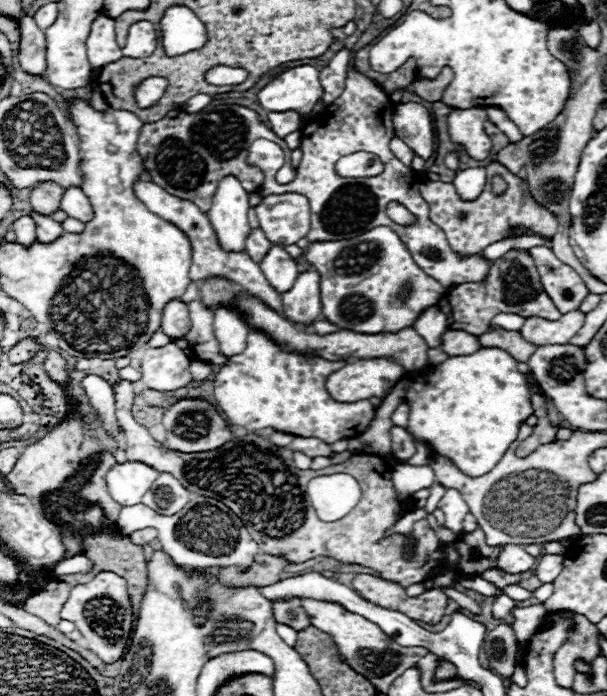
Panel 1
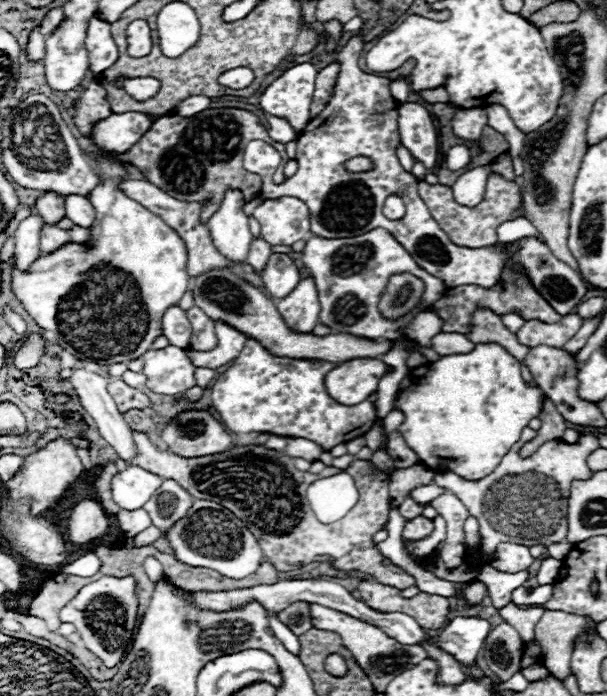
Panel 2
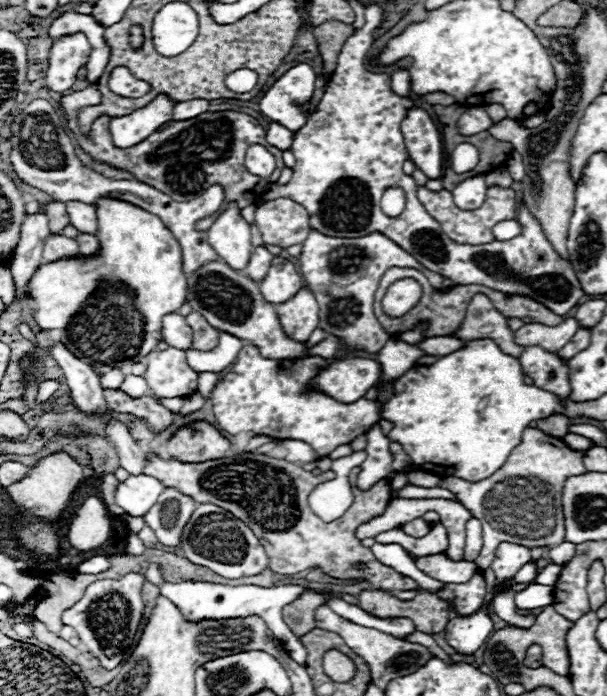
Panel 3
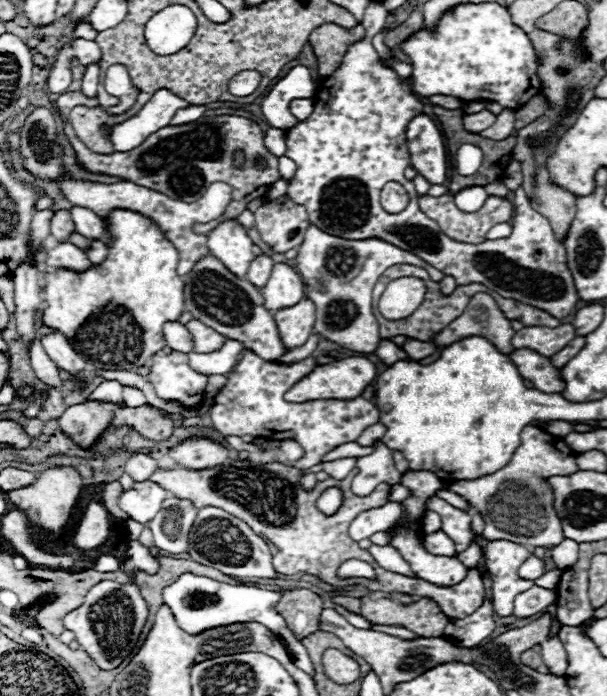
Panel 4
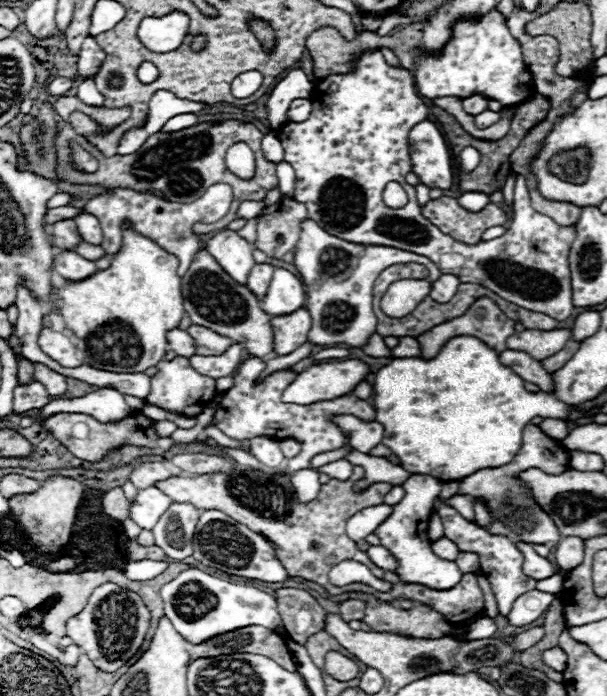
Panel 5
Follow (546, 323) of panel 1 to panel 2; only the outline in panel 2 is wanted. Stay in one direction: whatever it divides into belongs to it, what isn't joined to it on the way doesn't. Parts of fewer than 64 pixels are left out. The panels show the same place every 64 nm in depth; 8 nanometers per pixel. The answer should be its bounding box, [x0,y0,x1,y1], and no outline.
[516,312,582,348]

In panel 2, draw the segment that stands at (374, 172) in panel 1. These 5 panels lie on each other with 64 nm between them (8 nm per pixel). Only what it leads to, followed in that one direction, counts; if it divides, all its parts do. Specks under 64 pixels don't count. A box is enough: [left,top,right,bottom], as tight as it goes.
[346,156,374,172]

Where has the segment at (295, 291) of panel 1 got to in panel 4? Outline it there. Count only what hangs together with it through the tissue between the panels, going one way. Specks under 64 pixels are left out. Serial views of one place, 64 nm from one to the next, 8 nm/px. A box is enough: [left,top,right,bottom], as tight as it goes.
[274,296,316,348]

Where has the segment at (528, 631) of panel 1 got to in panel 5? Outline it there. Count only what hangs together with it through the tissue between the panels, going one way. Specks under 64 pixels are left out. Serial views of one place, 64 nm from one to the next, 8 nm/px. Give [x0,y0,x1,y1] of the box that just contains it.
[434,498,536,616]

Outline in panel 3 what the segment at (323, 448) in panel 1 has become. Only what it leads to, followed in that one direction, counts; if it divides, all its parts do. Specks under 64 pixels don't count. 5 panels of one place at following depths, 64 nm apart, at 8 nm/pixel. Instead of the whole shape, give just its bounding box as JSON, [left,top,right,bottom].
[282,440,316,464]

